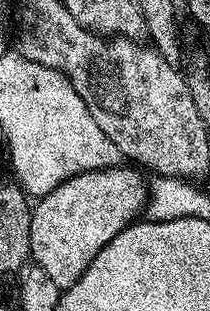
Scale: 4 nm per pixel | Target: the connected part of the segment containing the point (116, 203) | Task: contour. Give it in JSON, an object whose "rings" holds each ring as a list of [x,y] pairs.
{"rings":[[[130,164],[113,166],[107,170],[93,170],[80,176],[72,176],[43,198],[37,199],[31,216],[31,259],[40,268],[44,268],[44,272],[48,272],[48,276],[52,276],[52,280],[56,280],[58,286],[65,288],[76,284],[76,280],[84,276],[88,264],[96,260],[98,253],[125,226],[129,226],[143,213],[148,197],[148,178],[145,176],[147,177],[141,169]]]}

